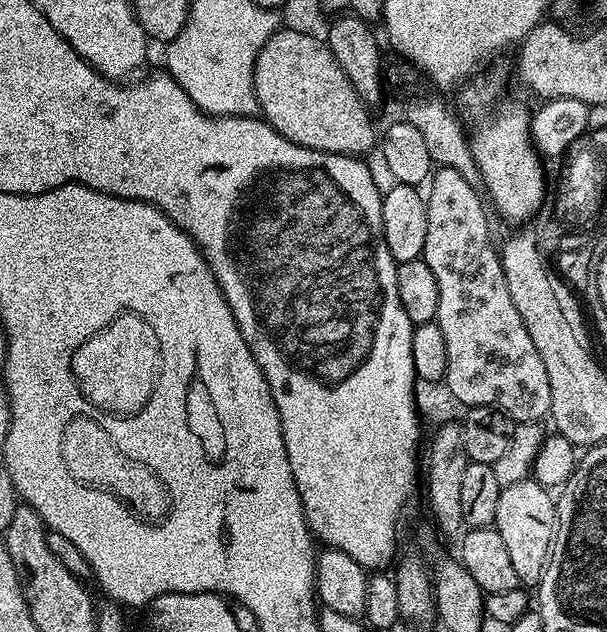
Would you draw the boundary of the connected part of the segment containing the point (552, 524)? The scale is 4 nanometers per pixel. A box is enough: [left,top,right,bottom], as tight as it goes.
[495,479,557,587]

